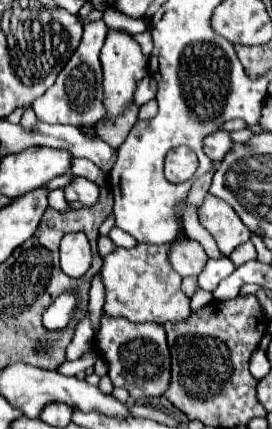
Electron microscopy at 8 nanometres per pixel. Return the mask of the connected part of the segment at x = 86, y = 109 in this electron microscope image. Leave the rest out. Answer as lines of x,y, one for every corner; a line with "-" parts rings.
93,21
85,25
83,31
83,39
81,45
77,47
77,51
73,53
73,57
69,59
69,63
63,67
63,71
59,73
55,85
51,89
47,89
45,95
41,95
35,103
33,103
33,111
37,115
39,121
49,123
49,125
57,125
57,123
67,123
67,125
91,125
97,123
103,113
103,73
101,73
101,63
99,63
99,53
103,47
103,41
107,37
109,29
103,21

